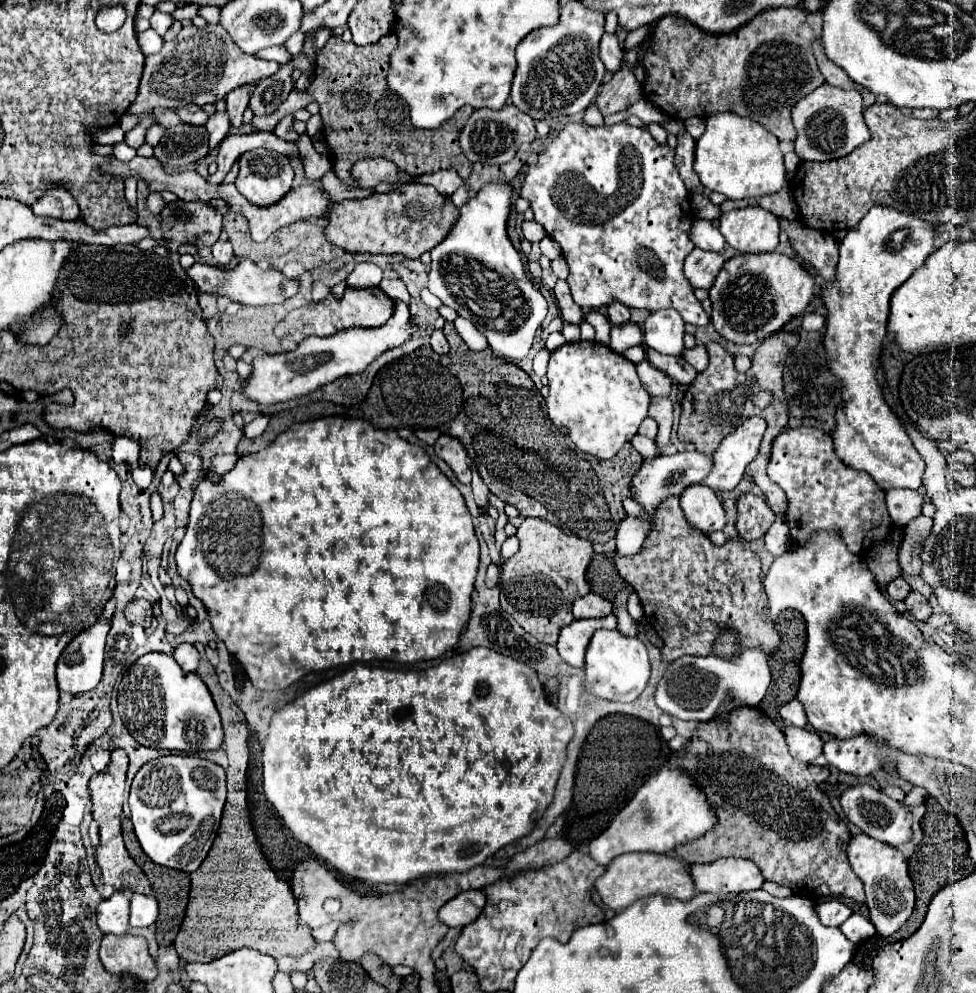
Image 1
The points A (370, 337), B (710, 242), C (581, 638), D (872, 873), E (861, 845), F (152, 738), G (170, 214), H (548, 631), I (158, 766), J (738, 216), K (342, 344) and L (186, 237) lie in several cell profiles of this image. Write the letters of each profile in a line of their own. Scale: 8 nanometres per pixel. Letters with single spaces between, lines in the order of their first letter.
A K
B
C
D E
F
G L
H
I
J

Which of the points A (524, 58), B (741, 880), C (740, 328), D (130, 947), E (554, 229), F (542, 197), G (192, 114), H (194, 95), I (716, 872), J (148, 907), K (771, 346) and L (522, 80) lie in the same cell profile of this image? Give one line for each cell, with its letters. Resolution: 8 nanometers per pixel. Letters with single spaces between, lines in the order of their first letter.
A L
B I
C
D
E F
G
H
J
K

